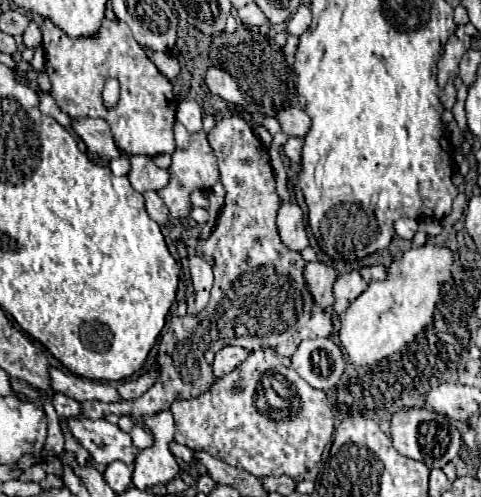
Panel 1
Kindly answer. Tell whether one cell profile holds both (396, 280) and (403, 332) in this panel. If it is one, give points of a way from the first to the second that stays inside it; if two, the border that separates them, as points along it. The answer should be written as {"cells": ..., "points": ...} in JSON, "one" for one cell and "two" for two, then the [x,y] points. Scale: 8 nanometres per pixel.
{"cells":"one","points":[[406,306]]}

